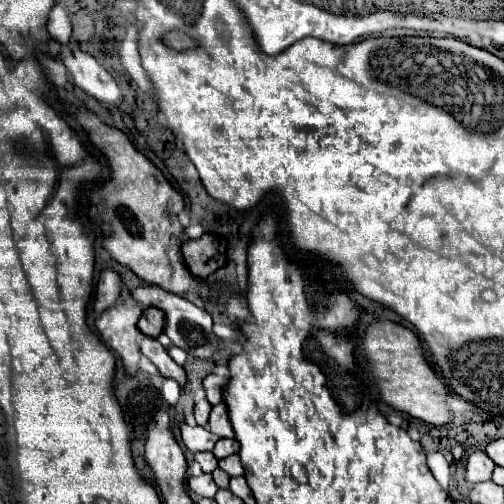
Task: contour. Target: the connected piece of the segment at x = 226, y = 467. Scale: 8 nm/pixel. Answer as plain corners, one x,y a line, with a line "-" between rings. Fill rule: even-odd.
233,453
233,455
225,457
225,459
221,459
221,461
219,461
219,467
221,467
223,471
227,471
231,477
243,475
243,465
241,465
241,459
239,459
237,453

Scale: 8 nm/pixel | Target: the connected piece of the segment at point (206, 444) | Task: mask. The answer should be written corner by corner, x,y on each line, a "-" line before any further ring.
181,423
181,439
189,451
197,453
197,451
213,451
219,437
215,437
215,433
211,433
201,425

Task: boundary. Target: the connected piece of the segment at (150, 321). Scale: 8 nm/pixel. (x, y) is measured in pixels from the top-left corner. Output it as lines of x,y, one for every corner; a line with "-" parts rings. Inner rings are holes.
147,307
143,311
137,327
139,327
141,333
145,333
149,337
159,337
163,333
163,329
165,329
165,315
155,307

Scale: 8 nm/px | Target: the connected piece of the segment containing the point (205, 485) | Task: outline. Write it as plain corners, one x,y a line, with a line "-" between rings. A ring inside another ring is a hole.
203,473
199,477
189,477
189,489
197,493
199,497
215,497
217,485
213,481
211,473

